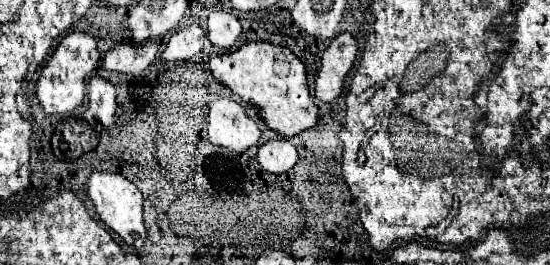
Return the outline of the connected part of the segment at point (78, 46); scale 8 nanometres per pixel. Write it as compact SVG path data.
M71 32L63 36L63 40L59 42L57 50L51 54L51 58L47 60L47 64L43 66L41 76L37 80L35 96L37 96L39 104L43 106L43 110L47 114L65 116L65 114L71 113L67 117L85 118L83 114L85 114L87 104L89 104L89 80L93 76L100 76L95 73L95 68L100 66L100 63L101 56L97 54L95 40L93 40L90 34Z

